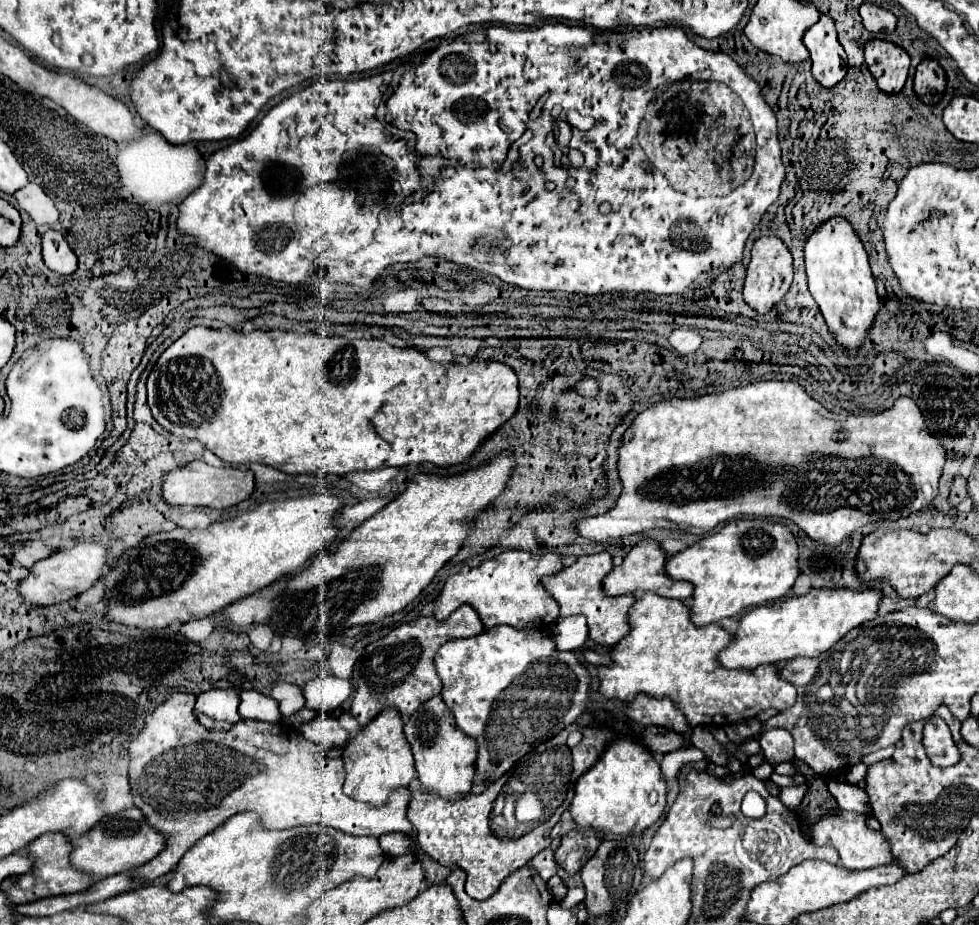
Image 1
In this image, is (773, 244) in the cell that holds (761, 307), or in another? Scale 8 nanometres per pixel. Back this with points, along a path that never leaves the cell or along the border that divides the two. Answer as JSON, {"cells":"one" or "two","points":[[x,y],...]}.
{"cells":"one","points":[[763,276]]}

